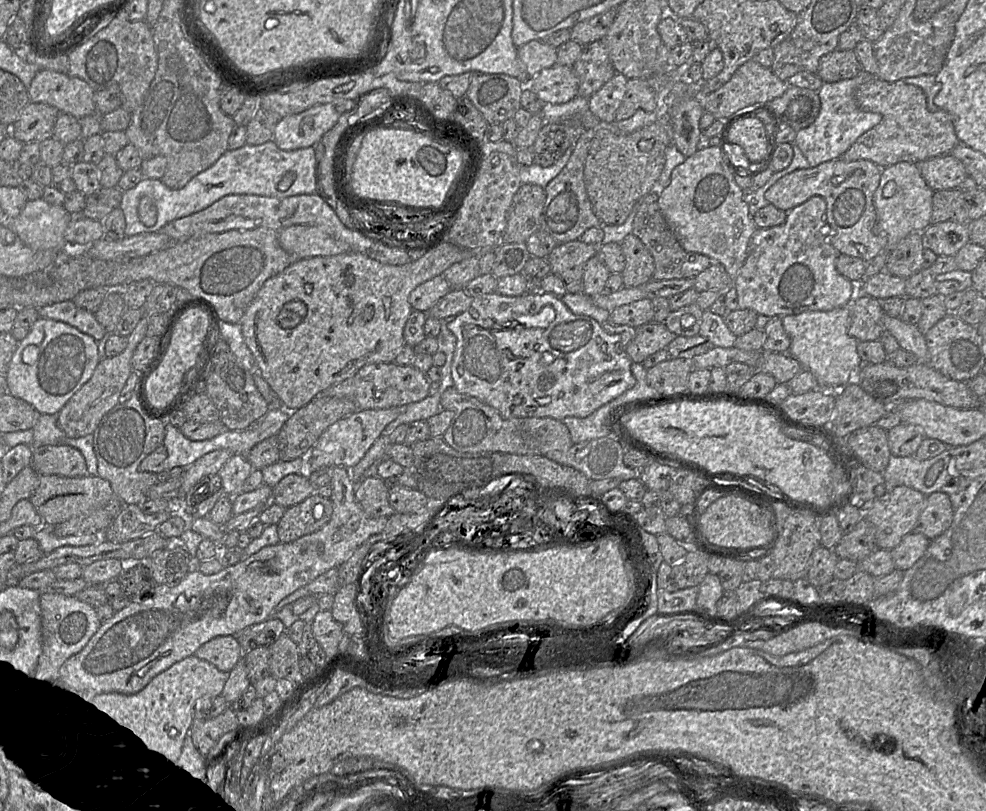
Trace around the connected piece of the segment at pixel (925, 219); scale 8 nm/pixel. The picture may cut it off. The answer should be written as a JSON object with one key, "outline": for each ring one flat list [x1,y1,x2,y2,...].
{"outline":[[902,161,882,168,873,202,878,225,887,236,887,252,907,235,922,233,931,224,933,193,915,163]]}

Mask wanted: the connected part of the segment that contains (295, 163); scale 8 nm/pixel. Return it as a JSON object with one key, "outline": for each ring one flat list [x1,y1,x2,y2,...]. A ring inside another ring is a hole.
{"outline":[[270,140,261,145,245,144,236,150,227,150,212,166,194,176,183,188,171,189,161,179,143,177,131,189,121,192,120,209,125,217,124,236,158,232,166,224,201,210,228,195,258,195,286,198,317,191,316,157,314,146,284,151],[142,197,152,199,156,219,152,225,139,220,137,208]]}

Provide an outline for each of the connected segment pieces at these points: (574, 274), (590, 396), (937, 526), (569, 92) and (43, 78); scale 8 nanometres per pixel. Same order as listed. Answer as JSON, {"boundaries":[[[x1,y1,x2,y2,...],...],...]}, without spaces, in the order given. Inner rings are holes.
{"boundaries":[[[574,240,558,243,548,255,551,273,564,281,567,293,582,293,584,266,597,254,597,247]],[[529,291,528,293,525,293,520,296,505,296,501,295,497,292,493,292,490,294,484,294,481,296,474,297,472,300,471,305,467,310,464,312,456,315,455,319,448,323,448,329,451,331,455,338,456,338,456,345,455,345,455,351,453,355,453,360,452,360,452,366,451,366,451,377,453,380,453,387,460,393,475,397,482,401,483,403,491,406,495,410,499,412,499,414,503,418,552,418,555,420,562,421,567,417,576,417,576,418,585,418,591,415,593,412,601,408,602,406,606,405,607,403,611,402,615,398,619,397,622,395,624,392,627,390,631,389,635,383,636,379,632,374,631,371,631,365,632,361,628,357,626,351,625,351,625,346,623,346,622,342,620,341,619,337,615,337,613,335,610,335,607,333,601,324,599,324,596,320,594,320,591,317,585,316,585,315,576,315,574,314,562,301,561,297,557,297,553,294,550,293,545,293,541,291]],[[935,492,927,496,925,507,914,531,923,534,929,540,933,540,950,527,953,515,949,496,943,492]],[[556,64,530,78,531,87,543,103,563,104,578,95,578,78,573,66]],[[40,69,27,87,29,100,45,103,77,120,95,114,94,90,67,73]]]}

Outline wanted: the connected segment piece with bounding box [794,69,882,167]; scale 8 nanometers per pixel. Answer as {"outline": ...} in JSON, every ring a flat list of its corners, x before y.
{"outline":[[862,71,855,77,837,82,824,82,818,90,821,108,815,121,806,128,796,131,794,144,808,160,810,167,841,158,843,153,866,131,876,126,882,116,860,109,855,100,857,88,876,75]]}

